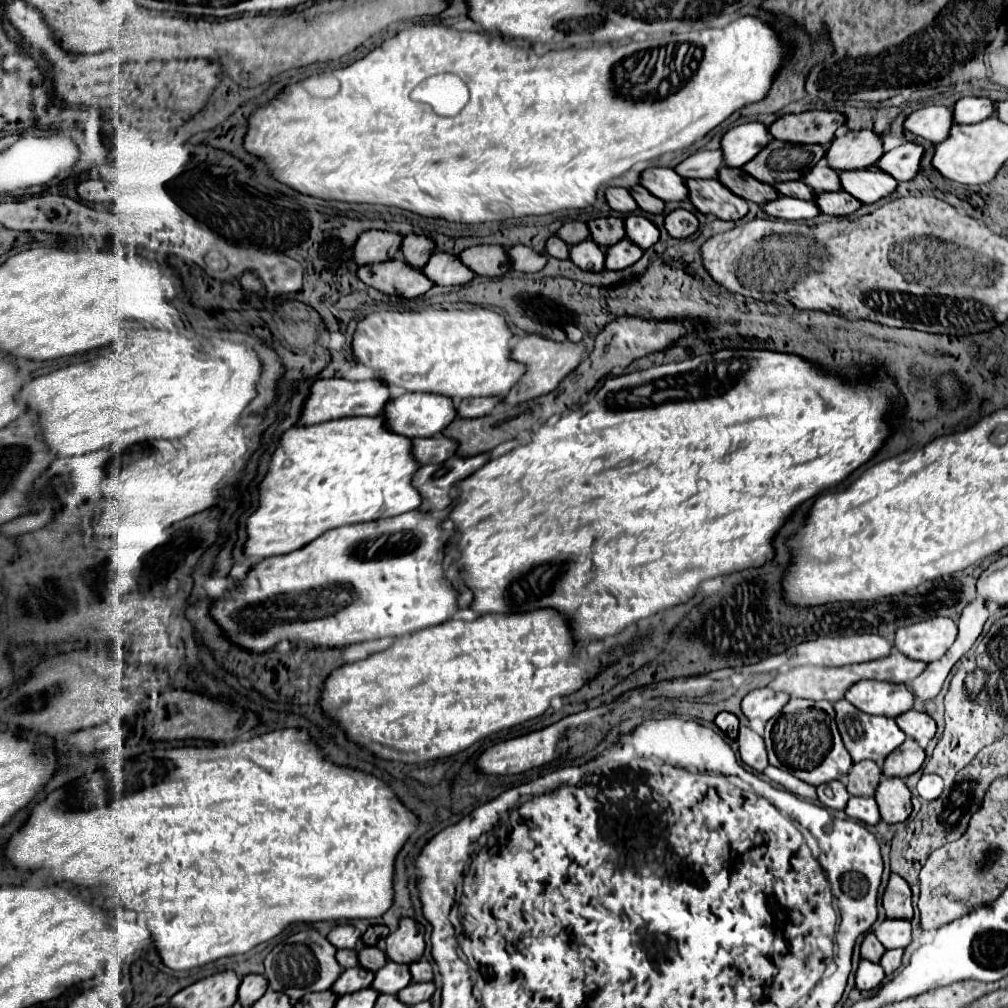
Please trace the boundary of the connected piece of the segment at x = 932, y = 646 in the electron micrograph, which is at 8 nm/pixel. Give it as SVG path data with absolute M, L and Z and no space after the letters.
M930 618L896 630L894 648L908 658L924 662L940 660L956 640L956 624L950 618Z

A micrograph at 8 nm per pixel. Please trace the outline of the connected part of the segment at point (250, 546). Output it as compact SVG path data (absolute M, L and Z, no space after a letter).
M382 416L344 417L314 426L294 426L286 430L280 436L278 448L270 458L266 476L258 484L258 508L246 518L244 556L250 560L262 560L268 556L288 554L332 528L392 518L396 514L416 510L422 498L412 488L410 480L418 468L420 466L410 454L410 438L384 430Z

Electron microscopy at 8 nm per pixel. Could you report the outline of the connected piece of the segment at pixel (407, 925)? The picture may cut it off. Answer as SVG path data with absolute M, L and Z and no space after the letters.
M402 918L398 930L386 938L386 956L398 964L412 964L424 952L424 928L414 918Z

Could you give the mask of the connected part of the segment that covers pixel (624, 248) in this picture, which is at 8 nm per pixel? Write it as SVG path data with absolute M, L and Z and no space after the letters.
M624 238L618 244L608 246L604 256L606 256L604 258L604 268L606 270L622 270L622 268L628 268L634 262L638 262L640 256L642 256L642 250L634 242L628 242Z

